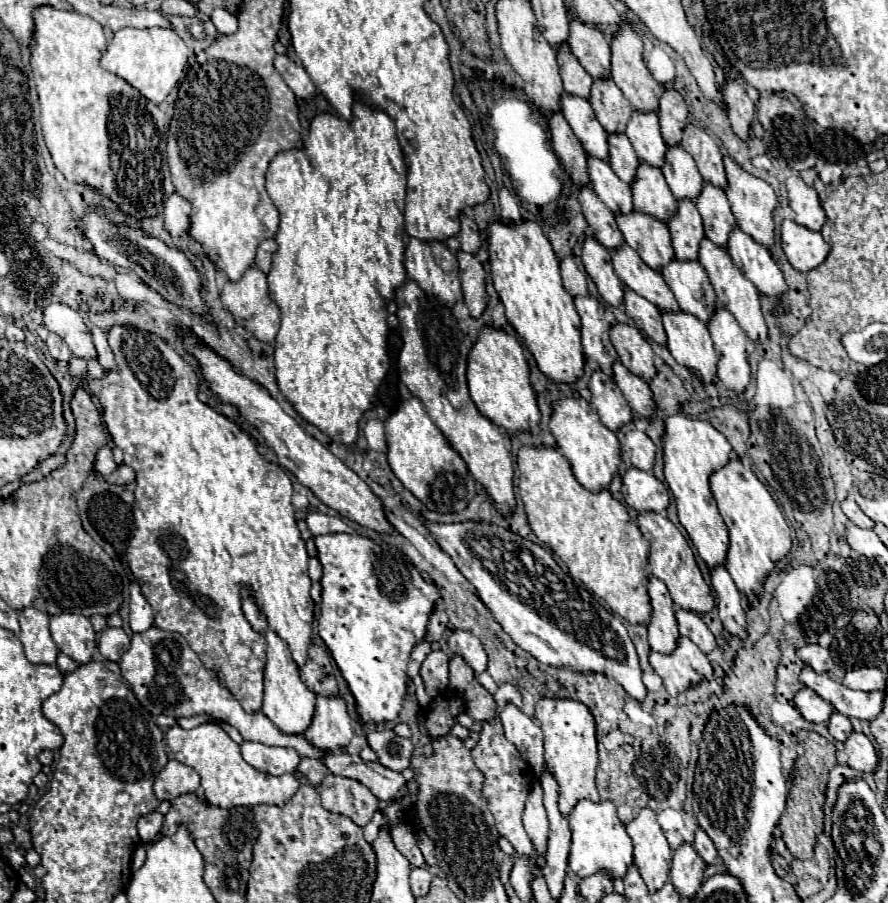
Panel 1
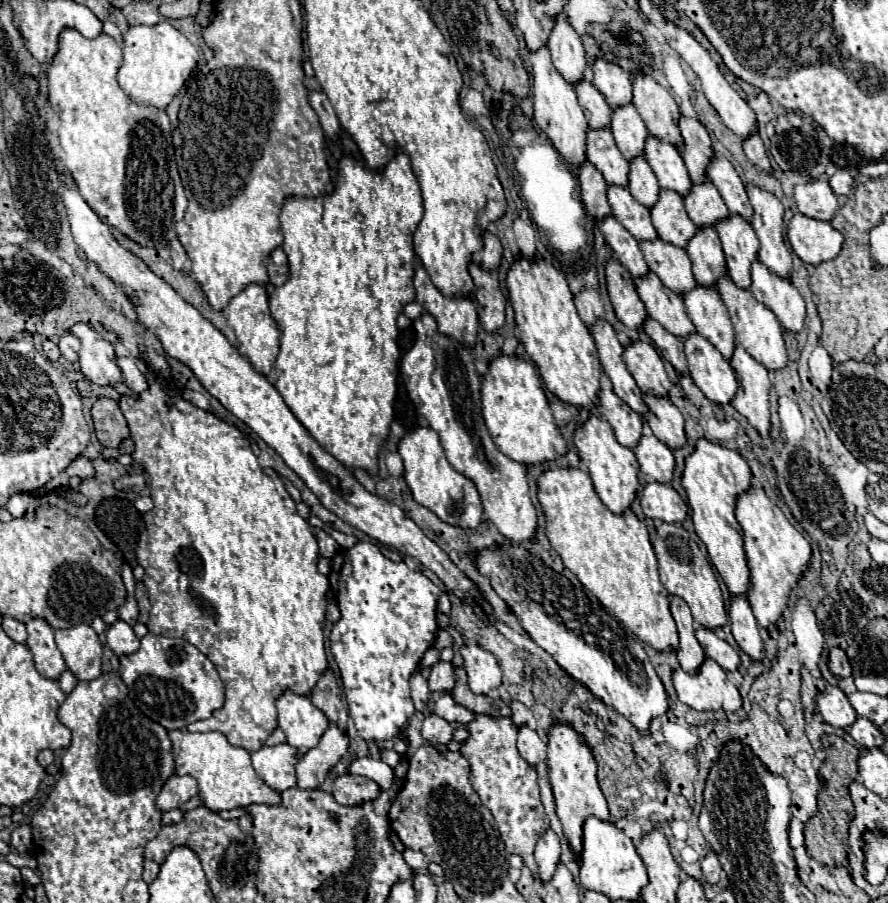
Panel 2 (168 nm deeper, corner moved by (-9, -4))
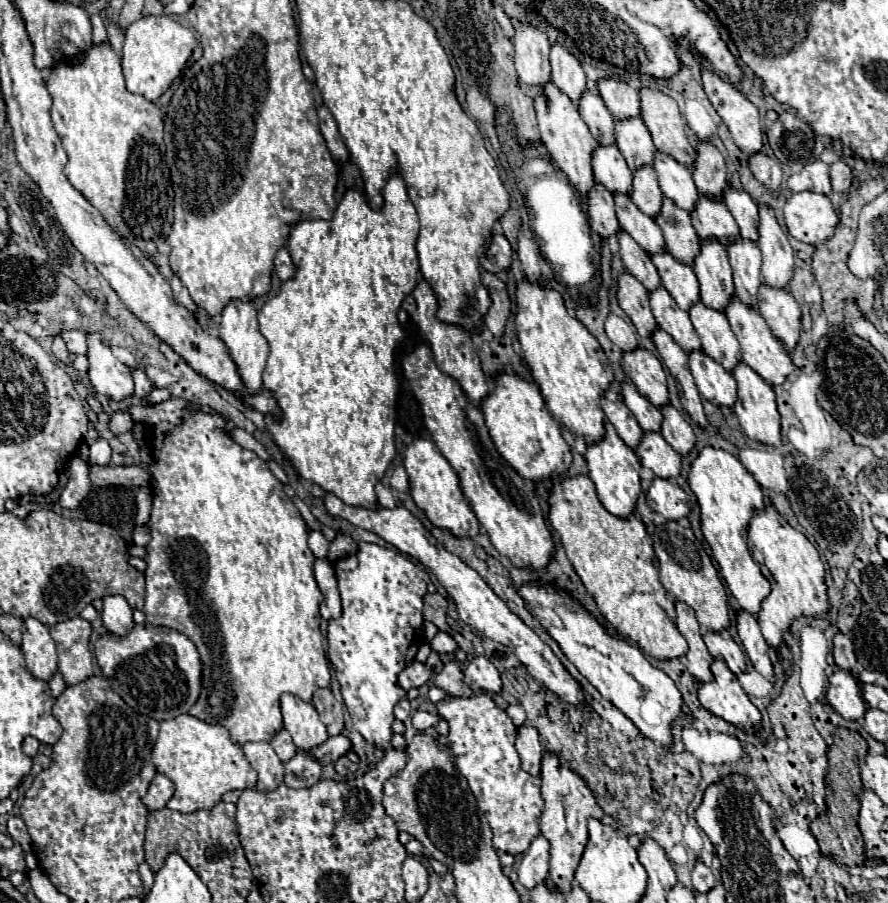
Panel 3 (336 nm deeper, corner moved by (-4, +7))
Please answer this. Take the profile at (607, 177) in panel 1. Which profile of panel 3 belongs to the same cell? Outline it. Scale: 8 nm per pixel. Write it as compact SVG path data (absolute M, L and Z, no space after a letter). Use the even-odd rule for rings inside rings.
M615 195L615 211L621 229L627 231L641 249L645 249L649 255L665 251L665 239L659 225L651 217L643 215L629 197Z

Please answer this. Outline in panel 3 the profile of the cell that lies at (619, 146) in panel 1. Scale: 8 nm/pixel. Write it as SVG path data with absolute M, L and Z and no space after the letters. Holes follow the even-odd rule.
M639 167L639 171L633 173L633 191L631 191L633 203L649 217L657 217L661 213L663 193L657 183L657 175L653 167Z

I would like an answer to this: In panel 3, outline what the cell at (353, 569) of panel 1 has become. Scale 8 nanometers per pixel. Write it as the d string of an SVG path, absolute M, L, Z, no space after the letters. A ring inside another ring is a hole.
M359 543L359 551L351 557L343 557L333 561L341 601L343 601L343 615L339 619L329 621L327 639L329 649L327 657L335 667L335 677L341 685L341 693L345 705L351 713L355 729L377 749L387 749L391 745L391 723L395 721L393 707L399 699L407 693L397 685L397 673L415 659L417 649L425 641L423 637L423 597L427 593L429 575L423 567L413 563L411 559L403 557L401 553L383 549L373 543Z

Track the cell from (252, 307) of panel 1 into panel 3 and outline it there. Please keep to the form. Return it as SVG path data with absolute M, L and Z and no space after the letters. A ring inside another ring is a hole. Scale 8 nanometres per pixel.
M231 301L225 307L225 311L221 313L219 339L225 343L227 353L237 367L245 393L257 395L261 391L261 375L263 375L263 367L265 367L267 355L269 355L269 345L267 345L267 339L263 339L263 335L259 333L257 309L253 307L251 301Z

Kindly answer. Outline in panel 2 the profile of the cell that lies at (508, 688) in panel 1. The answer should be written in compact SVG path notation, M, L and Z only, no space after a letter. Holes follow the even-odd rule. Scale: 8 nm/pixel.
M510 702L510 708L512 708L512 722L516 726L522 726L522 724L532 724L534 716L532 716L532 710L526 708L522 702Z

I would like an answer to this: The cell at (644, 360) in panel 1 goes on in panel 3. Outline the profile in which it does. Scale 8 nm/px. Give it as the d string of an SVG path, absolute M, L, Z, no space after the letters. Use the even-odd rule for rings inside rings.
M639 347L631 353L625 353L623 363L623 371L627 373L629 381L645 399L649 399L657 409L669 403L665 371L661 367L661 361L653 353Z

